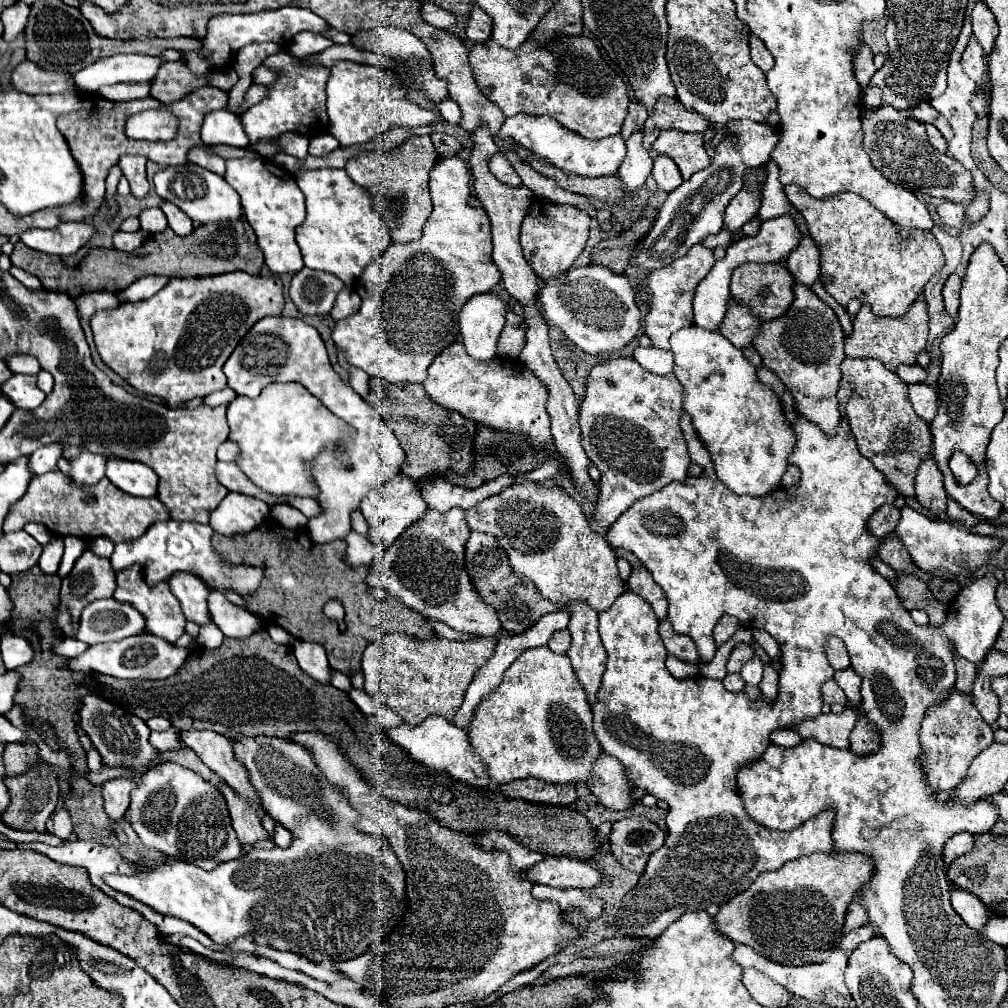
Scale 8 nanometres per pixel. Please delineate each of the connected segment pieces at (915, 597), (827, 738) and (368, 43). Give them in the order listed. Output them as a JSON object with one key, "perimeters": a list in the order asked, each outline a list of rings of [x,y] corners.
{"perimeters":[[[[898,573],[894,589],[896,589],[902,605],[908,611],[910,609],[924,609],[930,617],[930,625],[942,625],[944,623],[946,609],[944,609],[944,605],[934,601],[928,585],[922,579],[918,579],[916,575]]],[[[848,707],[840,715],[828,713],[828,715],[818,715],[814,719],[800,721],[794,731],[802,739],[816,739],[822,745],[836,747],[836,749],[848,749],[850,747],[850,733],[856,725],[858,719],[854,719],[854,709]]],[[[384,27],[358,31],[352,35],[352,45],[358,49],[368,49],[376,55],[418,59],[432,65],[432,55],[410,31],[384,31]]]]}

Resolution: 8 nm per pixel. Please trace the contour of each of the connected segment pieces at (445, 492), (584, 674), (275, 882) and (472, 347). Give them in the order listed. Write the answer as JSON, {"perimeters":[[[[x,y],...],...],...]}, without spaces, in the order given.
{"perimeters":[[[[500,475],[494,481],[486,481],[478,489],[470,491],[470,489],[464,489],[464,487],[456,487],[448,481],[444,481],[444,479],[426,477],[426,479],[420,481],[420,487],[422,487],[422,497],[424,497],[426,505],[430,509],[438,509],[440,513],[446,513],[452,507],[472,509],[474,505],[478,505],[486,497],[496,495],[502,489],[506,489],[508,485],[512,485],[512,481],[514,481],[512,475]]],[[[572,603],[568,611],[572,645],[566,655],[570,657],[572,669],[584,687],[588,701],[594,703],[602,683],[602,673],[606,671],[606,651],[598,635],[598,613],[584,603]]],[[[246,737],[234,743],[234,755],[248,771],[250,785],[256,789],[262,809],[292,833],[292,843],[286,849],[252,849],[244,855],[248,865],[228,861],[216,865],[212,871],[178,859],[156,861],[136,875],[120,875],[120,893],[156,909],[160,915],[190,921],[216,945],[224,947],[238,937],[252,935],[256,945],[292,951],[310,961],[348,961],[352,959],[352,913],[354,929],[366,929],[366,935],[370,935],[366,945],[372,945],[376,935],[382,939],[388,937],[406,907],[404,871],[388,839],[364,833],[352,823],[358,821],[358,811],[352,809],[338,787],[328,783],[306,747],[278,737]]],[[[478,293],[466,301],[460,311],[460,335],[470,357],[488,361],[496,357],[496,343],[506,323],[506,305],[498,293]]]]}

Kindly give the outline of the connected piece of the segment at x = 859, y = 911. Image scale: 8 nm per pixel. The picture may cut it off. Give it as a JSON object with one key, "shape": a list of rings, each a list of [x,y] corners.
{"shape":[[[852,901],[846,909],[846,919],[844,919],[844,927],[842,927],[842,933],[848,933],[852,929],[858,929],[862,925],[868,923],[868,915],[866,915],[866,909],[860,905],[860,901]]]}

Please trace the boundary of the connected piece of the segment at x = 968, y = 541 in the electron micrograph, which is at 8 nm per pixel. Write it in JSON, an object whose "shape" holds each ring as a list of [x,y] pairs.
{"shape":[[[907,505],[901,509],[900,523],[894,531],[904,541],[906,549],[910,551],[910,557],[920,559],[920,569],[925,572],[932,569],[948,569],[950,573],[962,573],[966,569],[976,571],[982,565],[986,565],[990,553],[1000,549],[1000,545],[1004,543],[1002,539],[974,535],[968,529],[962,529],[948,521],[930,521],[928,517]]]}

